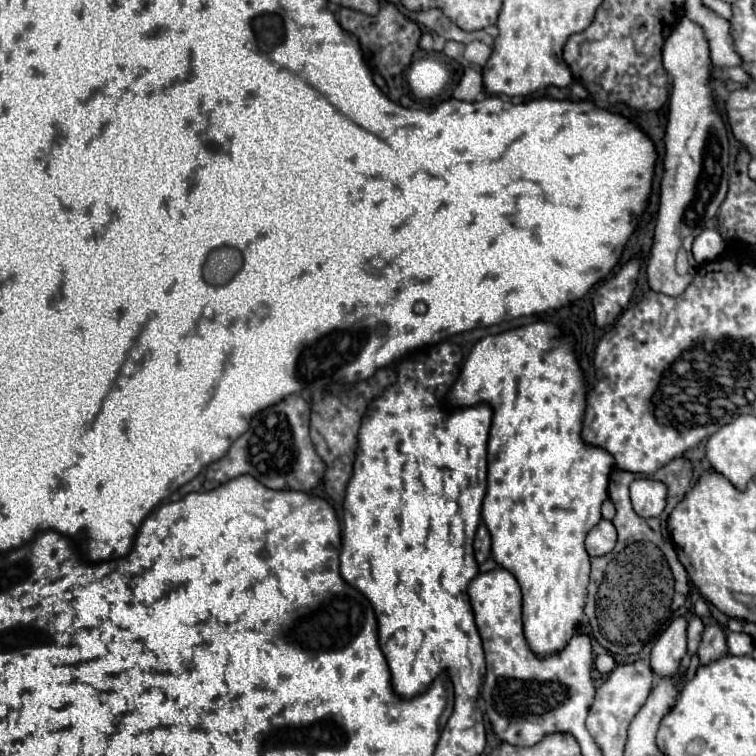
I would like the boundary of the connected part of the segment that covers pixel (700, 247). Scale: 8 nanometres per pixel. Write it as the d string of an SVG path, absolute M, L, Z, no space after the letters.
M704 229L694 239L692 253L694 253L694 259L698 263L712 261L712 259L716 259L716 257L720 257L724 253L724 239L720 237L720 233L716 229Z

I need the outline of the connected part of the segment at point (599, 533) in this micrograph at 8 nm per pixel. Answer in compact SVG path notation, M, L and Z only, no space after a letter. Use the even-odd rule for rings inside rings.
M602 519L586 537L586 551L590 557L610 553L614 545L616 545L616 529L608 519Z

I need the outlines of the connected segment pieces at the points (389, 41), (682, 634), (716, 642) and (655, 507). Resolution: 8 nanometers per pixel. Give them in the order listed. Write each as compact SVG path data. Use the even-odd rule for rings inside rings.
M384 3L380 13L370 17L352 9L340 9L338 11L338 23L354 33L360 39L362 45L362 53L364 59L368 63L368 67L376 73L380 73L390 89L390 99L398 101L402 95L402 71L408 67L412 53L418 49L418 39L420 39L420 27L408 19L404 19L404 15L392 5L392 3Z
M678 617L658 637L650 653L650 667L654 673L670 677L678 671L680 661L686 655L686 641L688 641L686 631L688 631L688 621L684 617Z
M718 625L706 627L702 643L698 647L700 665L710 665L712 661L722 659L724 655L728 655L728 651L726 651L726 635L724 635L722 627L718 627Z
M642 481L632 483L632 505L640 517L658 517L666 507L668 487L662 481Z

